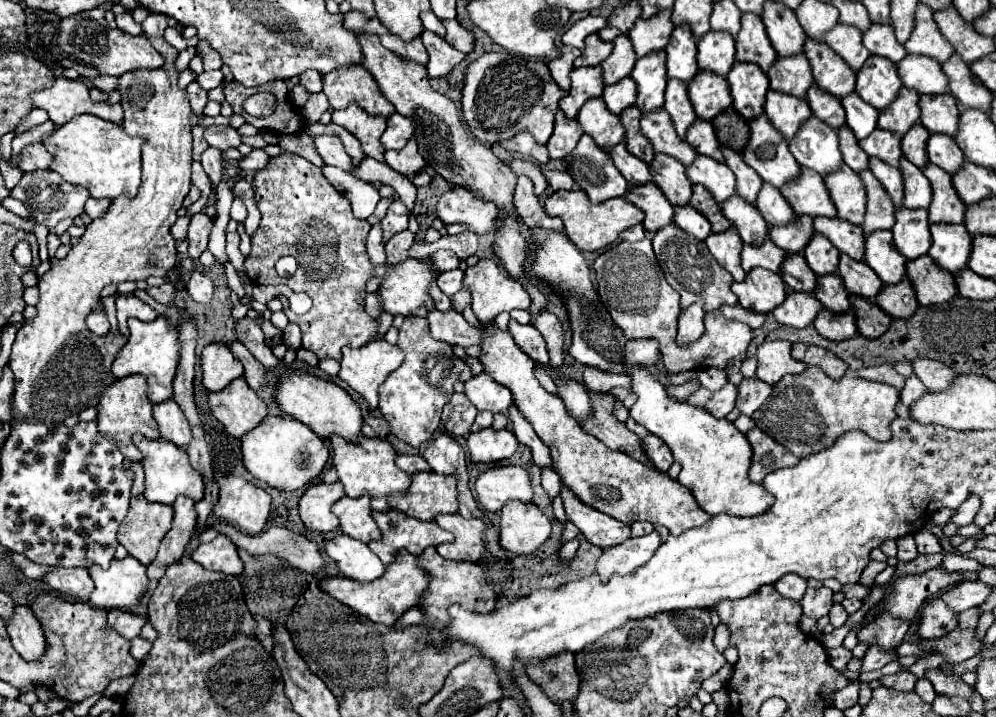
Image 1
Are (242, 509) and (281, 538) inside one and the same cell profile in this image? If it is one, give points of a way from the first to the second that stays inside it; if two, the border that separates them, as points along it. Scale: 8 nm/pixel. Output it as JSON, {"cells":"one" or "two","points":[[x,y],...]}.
{"cells":"two","points":[[218,521],[232,524],[236,529],[248,535],[257,535],[266,528]]}

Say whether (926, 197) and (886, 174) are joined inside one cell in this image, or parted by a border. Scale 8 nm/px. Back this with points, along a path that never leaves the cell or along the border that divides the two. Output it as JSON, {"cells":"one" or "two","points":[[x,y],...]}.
{"cells":"two","points":[[899,168],[899,170],[902,172],[904,186],[904,196],[902,199],[903,206]]}

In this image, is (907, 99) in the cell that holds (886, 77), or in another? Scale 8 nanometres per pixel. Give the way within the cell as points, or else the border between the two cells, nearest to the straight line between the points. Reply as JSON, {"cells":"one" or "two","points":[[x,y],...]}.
{"cells":"two","points":[[880,112],[892,104],[892,101],[898,96],[903,86]]}

